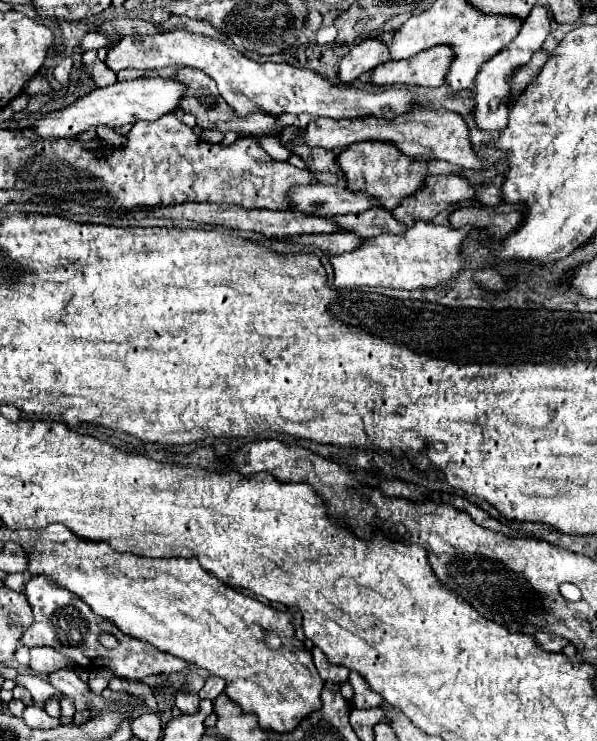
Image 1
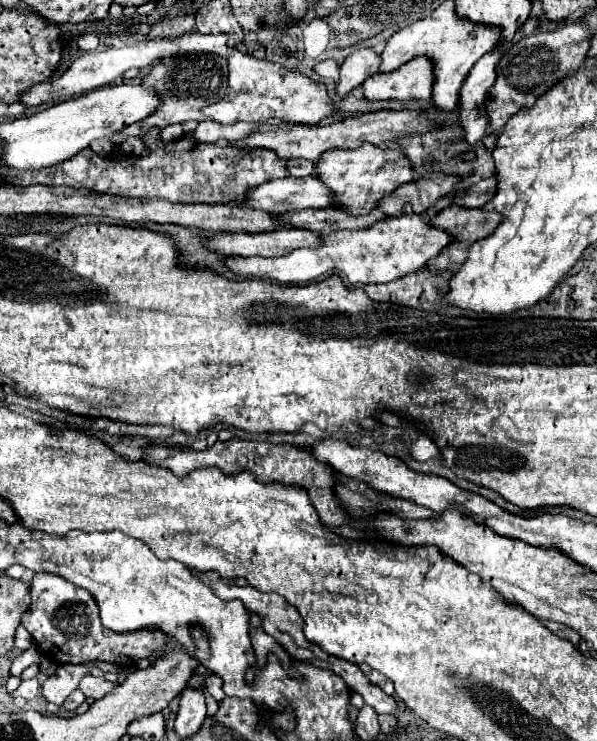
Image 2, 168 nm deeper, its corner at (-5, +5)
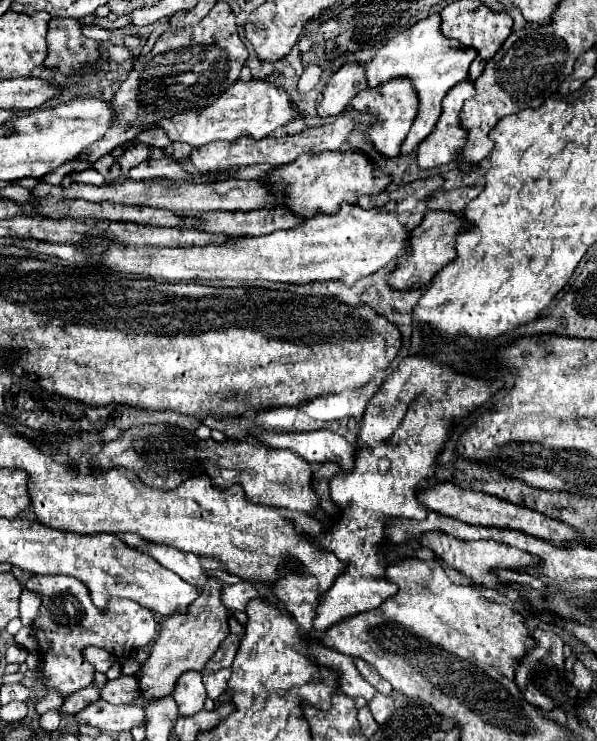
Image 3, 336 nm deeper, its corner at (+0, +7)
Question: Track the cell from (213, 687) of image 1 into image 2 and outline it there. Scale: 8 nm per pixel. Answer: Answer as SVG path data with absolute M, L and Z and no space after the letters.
M210 673L206 679L206 687L208 687L208 691L210 691L210 695L216 699L216 701L222 701L224 699L224 681L218 677L218 675L214 675L214 673Z

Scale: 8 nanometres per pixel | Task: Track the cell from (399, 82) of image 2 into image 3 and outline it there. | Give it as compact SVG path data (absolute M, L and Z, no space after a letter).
M393 79L385 85L379 85L377 89L365 89L351 101L351 109L361 113L373 113L371 127L365 131L365 139L373 143L375 151L379 151L383 157L397 157L401 141L411 129L411 123L417 115L417 97L411 81Z

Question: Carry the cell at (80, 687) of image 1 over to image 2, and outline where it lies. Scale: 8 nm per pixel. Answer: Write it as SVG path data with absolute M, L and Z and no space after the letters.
M86 675L82 681L80 681L80 691L84 691L86 697L92 697L92 699L100 699L104 695L108 695L118 683L110 683L106 679L98 679L98 677L92 677L92 675Z

